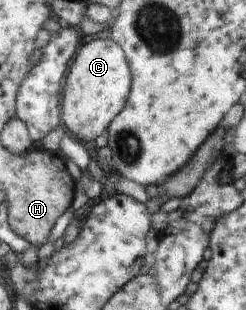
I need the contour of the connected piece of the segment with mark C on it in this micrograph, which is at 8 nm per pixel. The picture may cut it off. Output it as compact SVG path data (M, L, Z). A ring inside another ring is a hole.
M92 39L80 47L68 69L62 95L62 121L66 129L82 140L96 139L124 109L133 87L133 73L121 46L111 39Z

